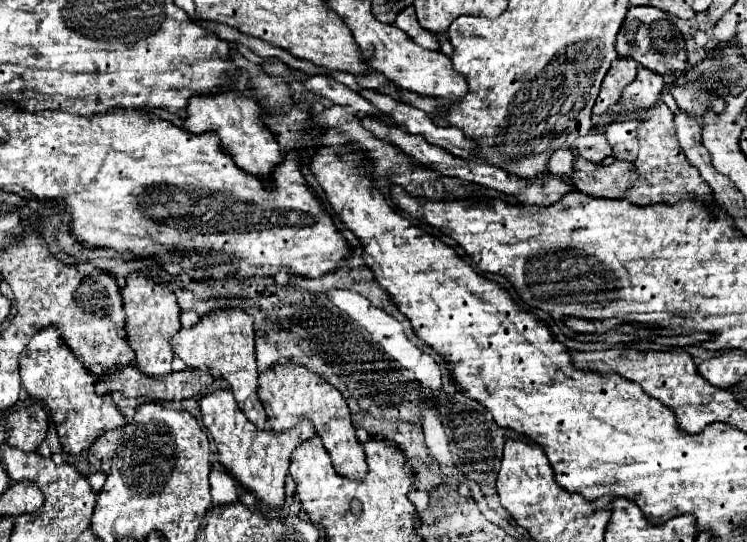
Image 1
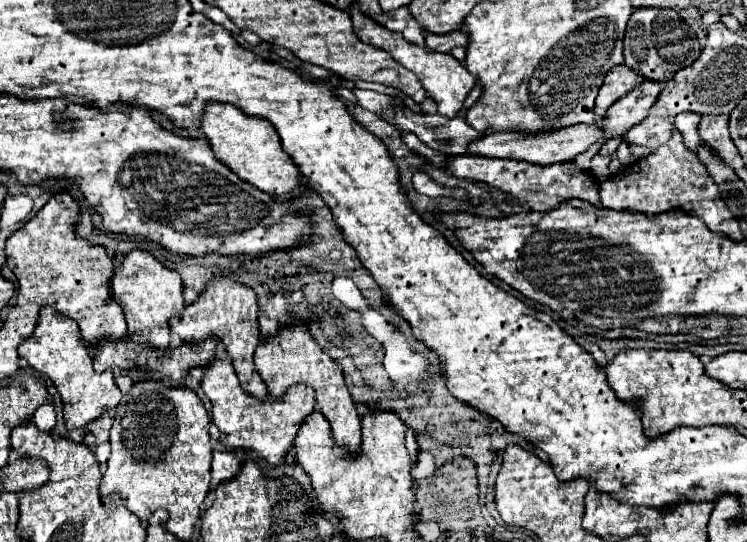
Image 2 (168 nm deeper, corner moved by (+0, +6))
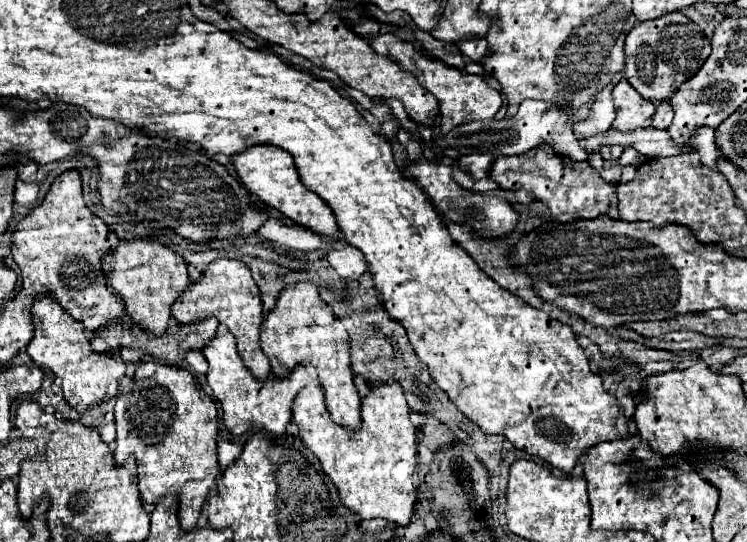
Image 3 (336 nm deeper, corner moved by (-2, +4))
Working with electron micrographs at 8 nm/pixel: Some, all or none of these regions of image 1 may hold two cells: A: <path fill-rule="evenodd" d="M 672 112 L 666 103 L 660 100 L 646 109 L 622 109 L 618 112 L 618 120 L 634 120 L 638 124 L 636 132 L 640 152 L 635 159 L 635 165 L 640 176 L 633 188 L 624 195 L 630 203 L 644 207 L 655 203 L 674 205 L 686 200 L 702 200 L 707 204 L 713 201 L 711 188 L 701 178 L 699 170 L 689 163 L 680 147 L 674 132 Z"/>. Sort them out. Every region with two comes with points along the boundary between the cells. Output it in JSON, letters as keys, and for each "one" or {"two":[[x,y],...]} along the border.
{"A":"one"}

